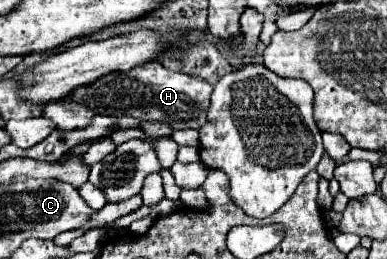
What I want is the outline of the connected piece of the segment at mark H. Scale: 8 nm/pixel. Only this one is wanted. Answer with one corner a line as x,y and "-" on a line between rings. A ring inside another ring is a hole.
158,61
144,63
140,67
134,67
132,71
114,71
110,75
104,75
96,79
94,83
82,85
76,91
72,91
68,97
60,99
58,103
84,103
88,109
98,111
100,115
128,115
136,119
158,119
170,123
174,129
200,129
206,119
208,99
212,95
212,85
204,79
170,71
162,67

